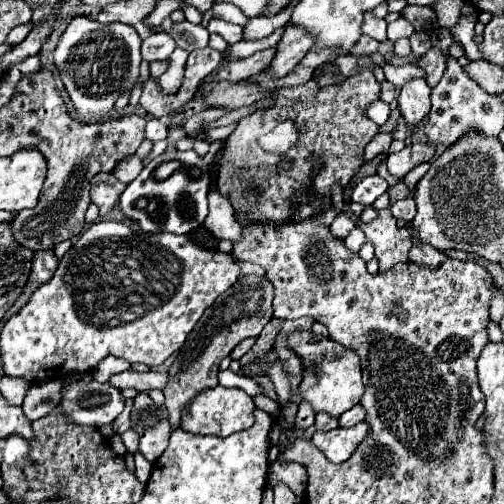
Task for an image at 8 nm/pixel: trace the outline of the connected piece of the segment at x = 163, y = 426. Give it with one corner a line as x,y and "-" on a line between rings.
145,392
135,398
131,410
131,428
139,434
139,450
149,462
155,462
165,452
173,432
167,408
155,404

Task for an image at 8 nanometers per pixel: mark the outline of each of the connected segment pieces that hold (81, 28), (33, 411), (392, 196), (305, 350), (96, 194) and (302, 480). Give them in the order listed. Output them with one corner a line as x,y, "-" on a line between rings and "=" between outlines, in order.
75,18
69,24
55,50
55,66
79,116
107,114
115,100
137,84
141,62
139,50
141,38
129,24
101,24
89,18
=
47,380
47,382
35,382
35,386
31,386
27,390
27,396
23,400
23,410
27,414
27,418
39,420
43,416
47,416
61,400
63,396
63,382
61,380
=
399,180
397,184
393,184
393,186
389,186
389,188
387,188
387,194
389,194
389,202
391,202
391,204
395,204
397,200
403,200
403,198
413,196
413,194
415,194
415,190
407,188
407,186
405,186
405,182
403,182
403,180
=
293,332
287,336
289,348
295,350
303,360
303,384
299,388
305,402
313,404
315,412
327,412
335,418
339,418
343,412
359,404
365,386
361,380
361,362
359,356
347,348
343,348
339,342
317,336
313,332
=
97,174
91,180
91,202
99,206
101,218
105,218
117,204
127,184
119,182
113,174
=
273,462
269,472
269,488
273,488
277,482
285,482
293,494
303,494
307,488
307,472
299,464
279,464

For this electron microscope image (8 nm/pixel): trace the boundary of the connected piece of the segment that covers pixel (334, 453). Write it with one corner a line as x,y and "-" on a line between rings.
361,422
351,428
335,428
329,432
317,430
311,440
331,462
345,462
351,458
357,446
367,438
367,434
369,434
369,424

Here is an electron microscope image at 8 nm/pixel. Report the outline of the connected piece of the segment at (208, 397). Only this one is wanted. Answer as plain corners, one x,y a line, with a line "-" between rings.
215,386
211,390
203,390
195,400
187,406
181,428
189,434
203,434
203,436
231,436
239,430
251,428
253,426
253,408
255,402
251,396
247,396
239,388
225,388
225,386

